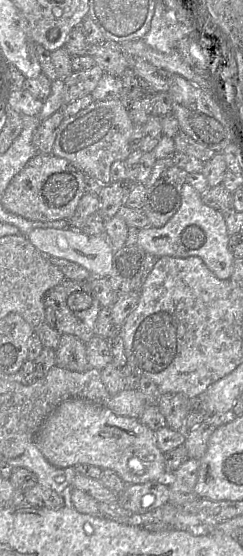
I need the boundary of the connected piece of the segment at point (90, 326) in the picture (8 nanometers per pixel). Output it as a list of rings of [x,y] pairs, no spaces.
[[[64,279],[45,294],[45,322],[61,335],[72,335],[87,343],[96,335],[96,322],[102,308],[90,281]]]

